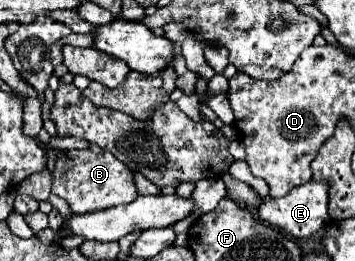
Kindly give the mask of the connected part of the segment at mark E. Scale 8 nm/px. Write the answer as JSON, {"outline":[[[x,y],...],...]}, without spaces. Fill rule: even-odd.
{"outline":[[[307,182],[303,186],[293,188],[291,192],[287,192],[283,198],[271,198],[267,202],[263,202],[259,206],[259,220],[275,226],[279,230],[285,230],[289,236],[293,238],[307,238],[311,234],[315,234],[317,230],[321,230],[325,226],[325,222],[329,220],[327,216],[327,182]]]}

